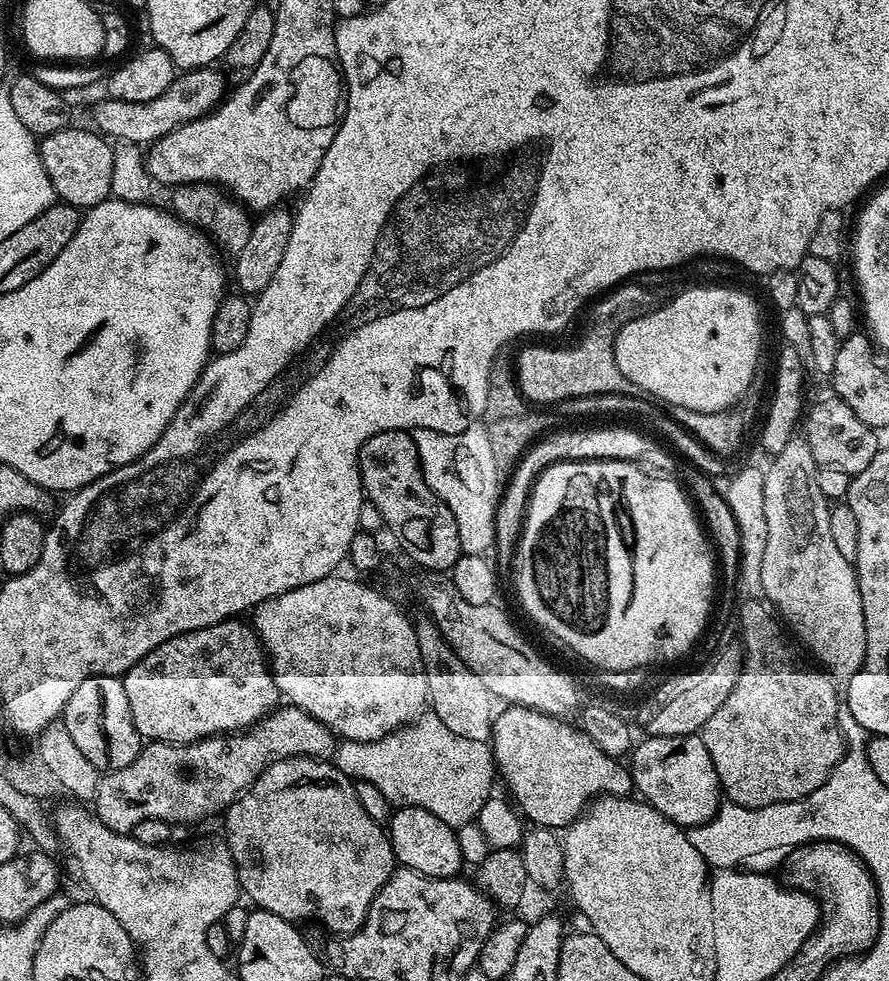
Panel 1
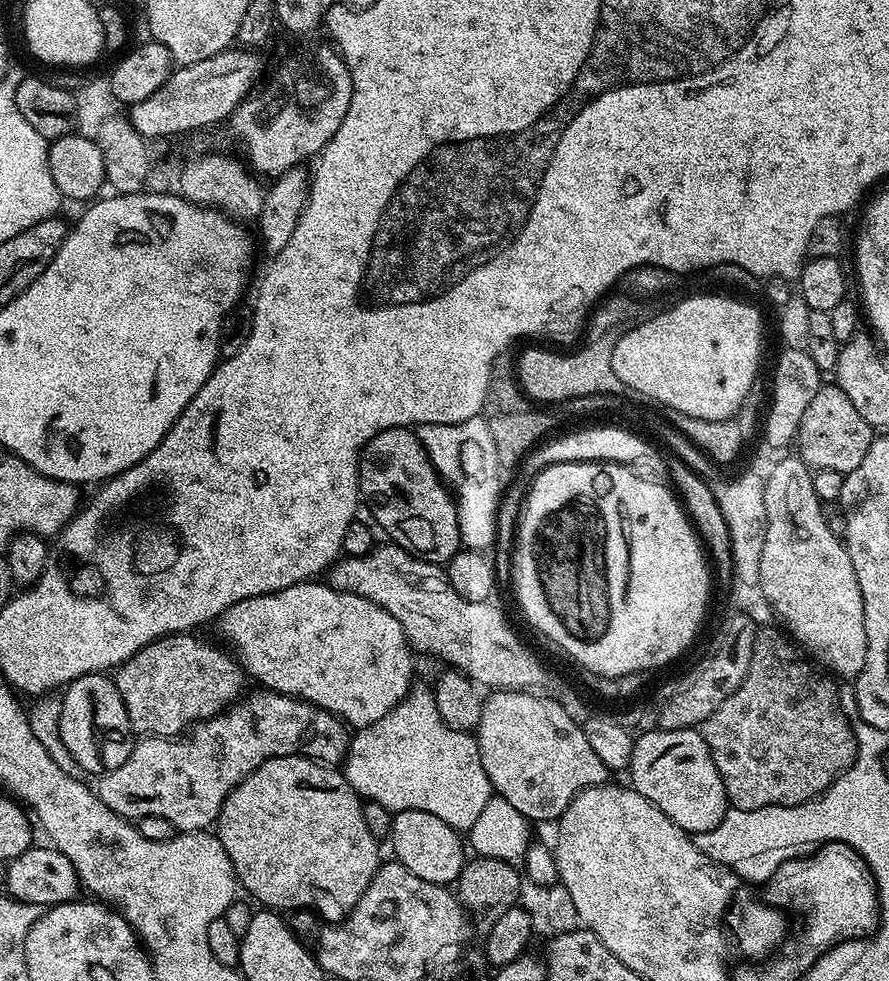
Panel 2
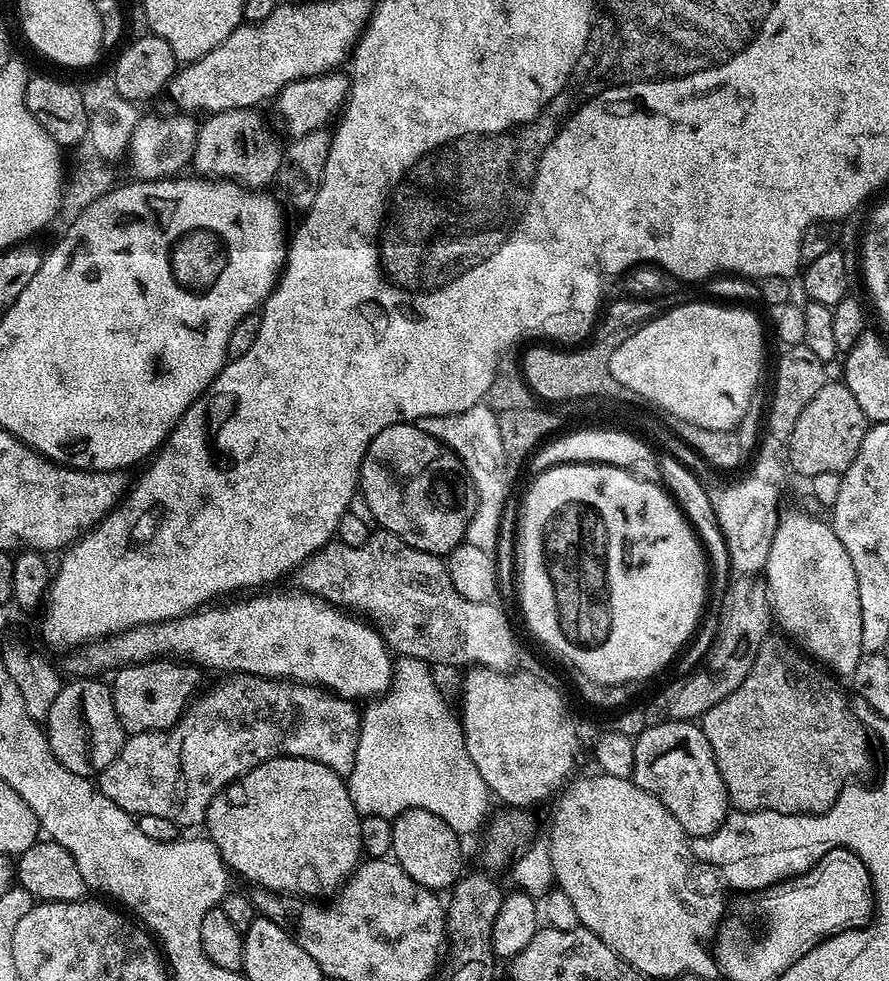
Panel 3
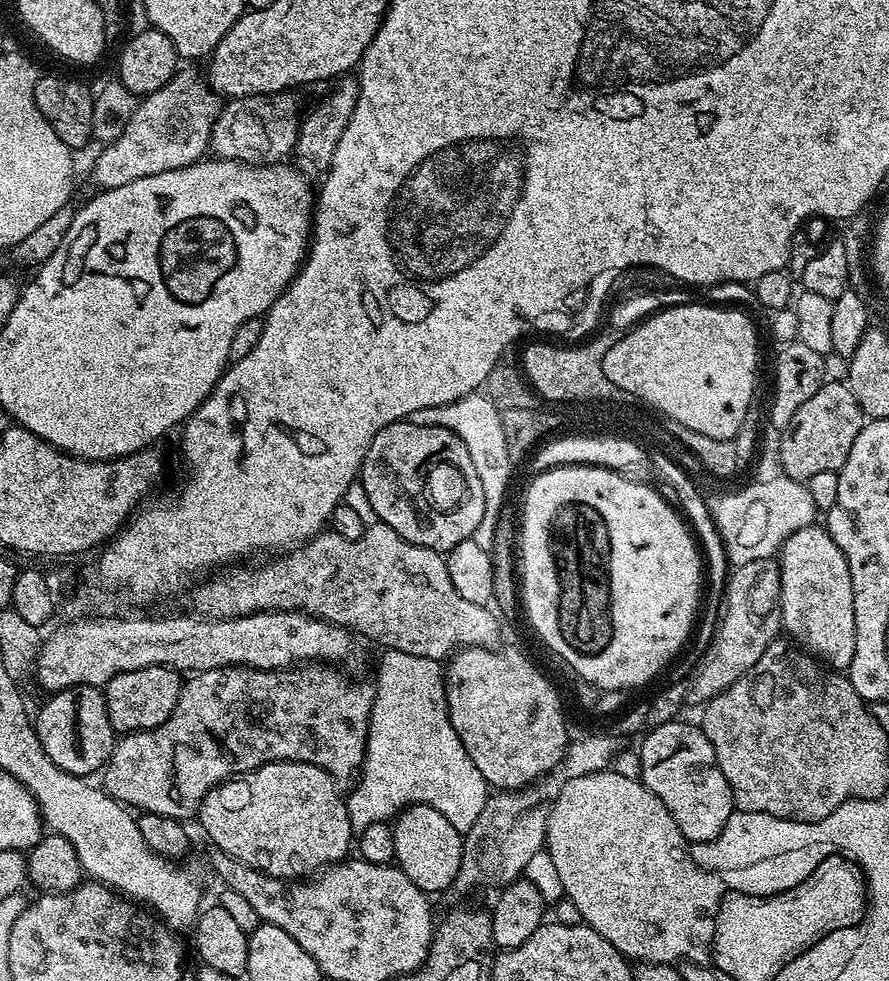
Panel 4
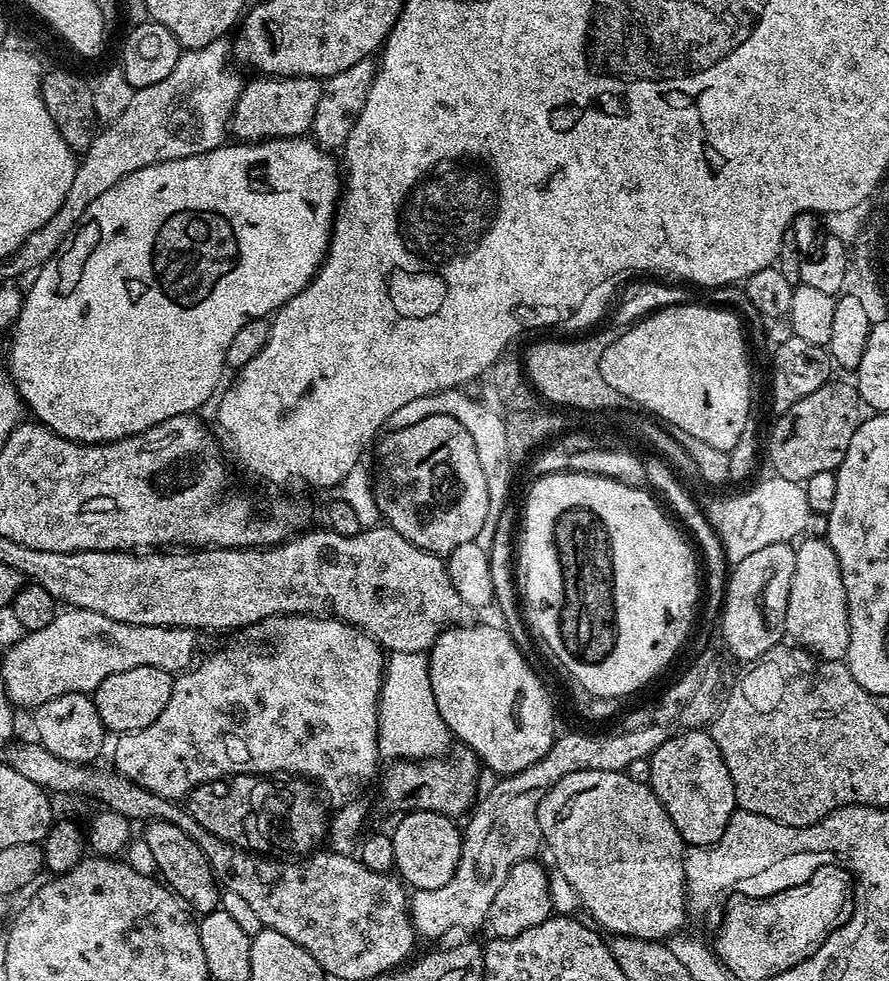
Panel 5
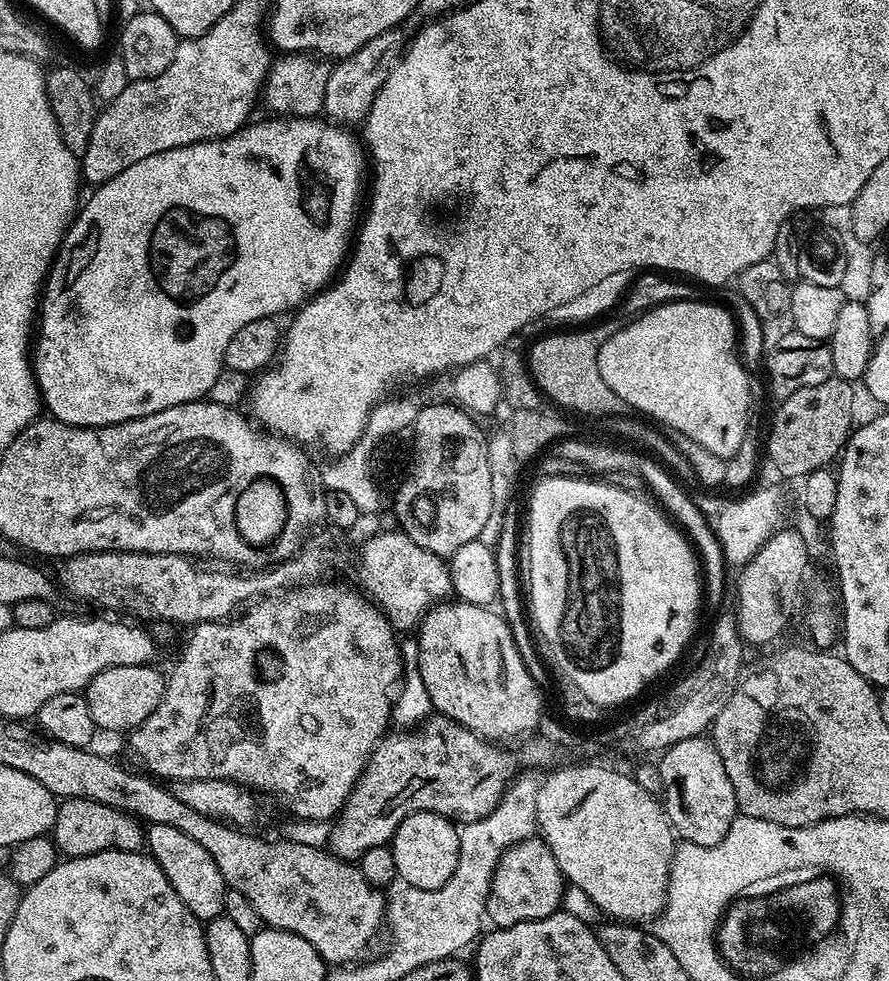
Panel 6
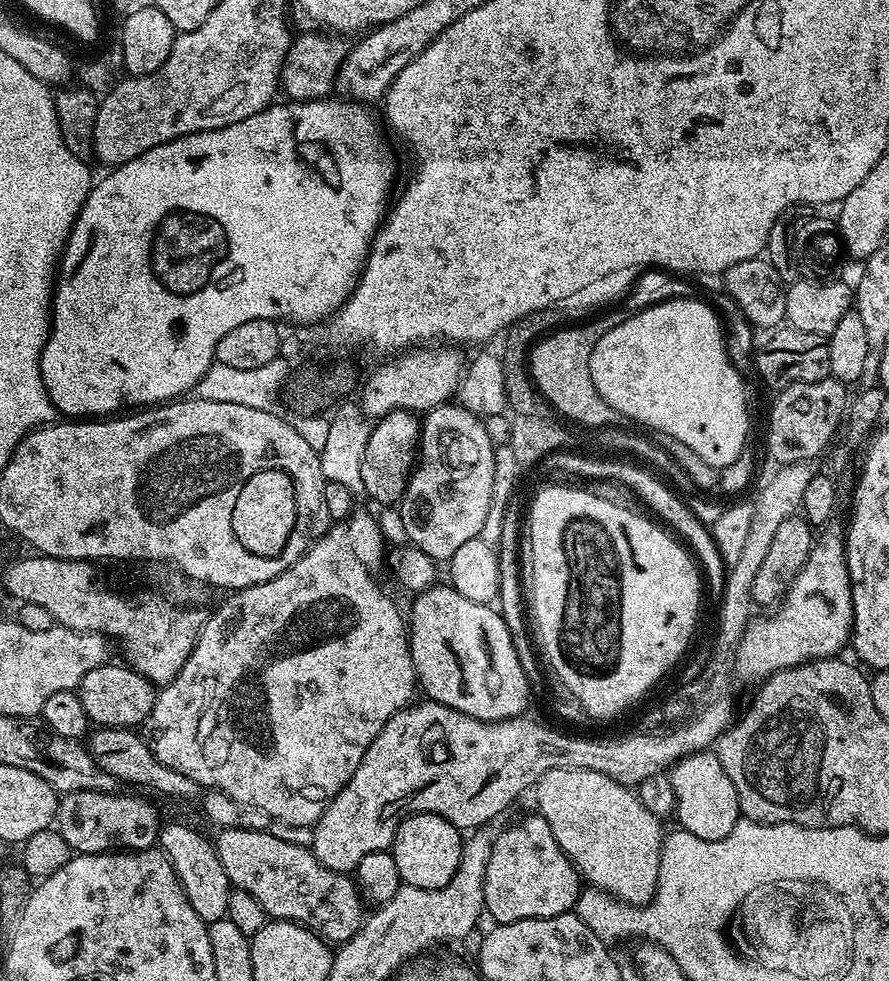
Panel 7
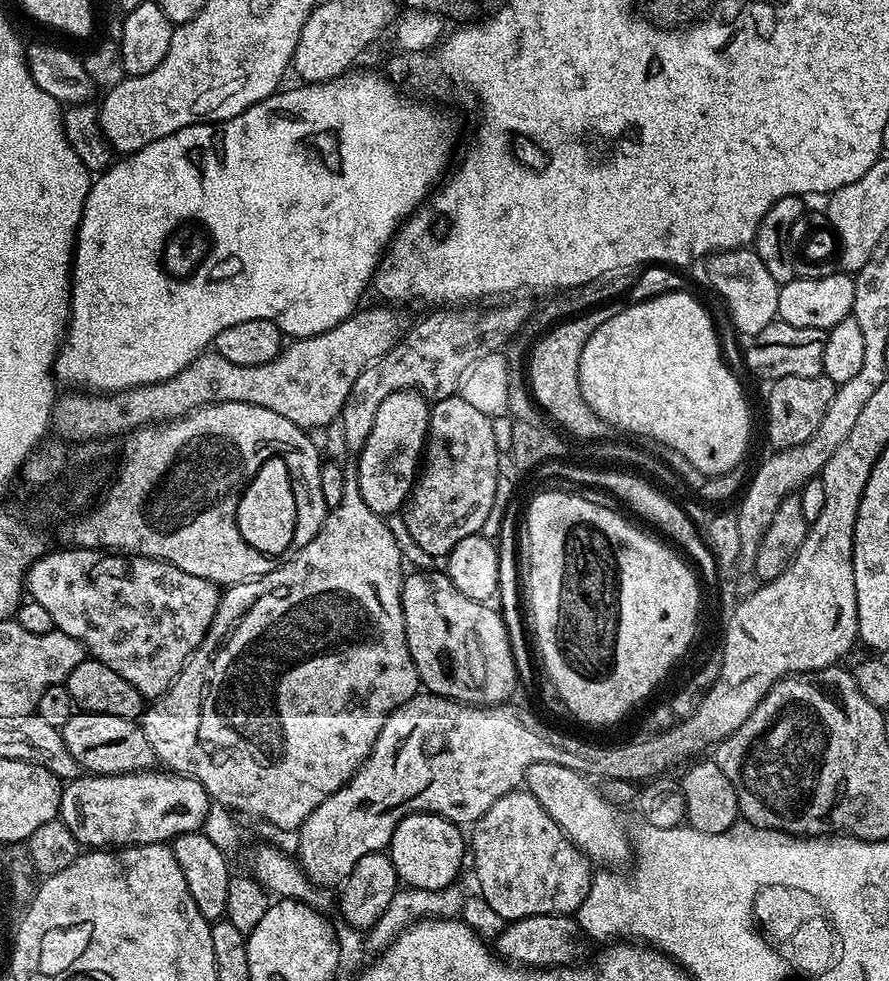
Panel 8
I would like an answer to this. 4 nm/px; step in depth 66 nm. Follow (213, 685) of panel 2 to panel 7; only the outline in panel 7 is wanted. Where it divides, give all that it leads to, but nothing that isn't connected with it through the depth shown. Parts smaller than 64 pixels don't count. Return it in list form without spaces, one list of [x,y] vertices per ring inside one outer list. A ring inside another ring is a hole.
[[[109,662],[90,670],[86,678],[75,688],[76,697],[82,702],[89,721],[102,728],[135,729],[147,720],[150,710],[154,710],[157,685],[151,684],[145,676],[138,674],[127,663]]]

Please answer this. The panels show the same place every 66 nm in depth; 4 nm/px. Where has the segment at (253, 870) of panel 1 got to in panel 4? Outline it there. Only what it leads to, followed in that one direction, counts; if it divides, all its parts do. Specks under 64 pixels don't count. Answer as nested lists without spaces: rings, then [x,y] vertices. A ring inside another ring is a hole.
[[[279,760],[215,784],[200,803],[198,821],[201,830],[212,839],[211,847],[230,854],[230,858],[236,858],[238,862],[279,880],[303,881],[333,864],[339,864],[349,855],[348,847],[351,844],[353,847],[354,833],[345,797],[340,796],[336,788],[339,788],[337,781],[318,766]]]

